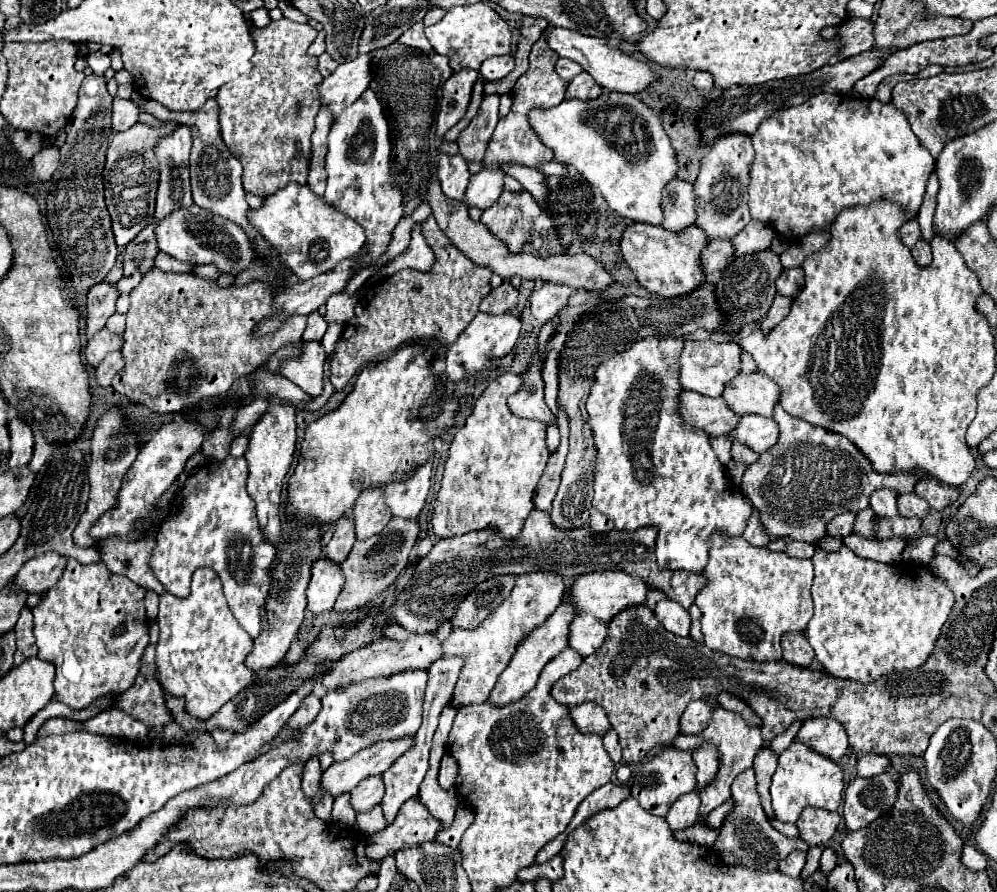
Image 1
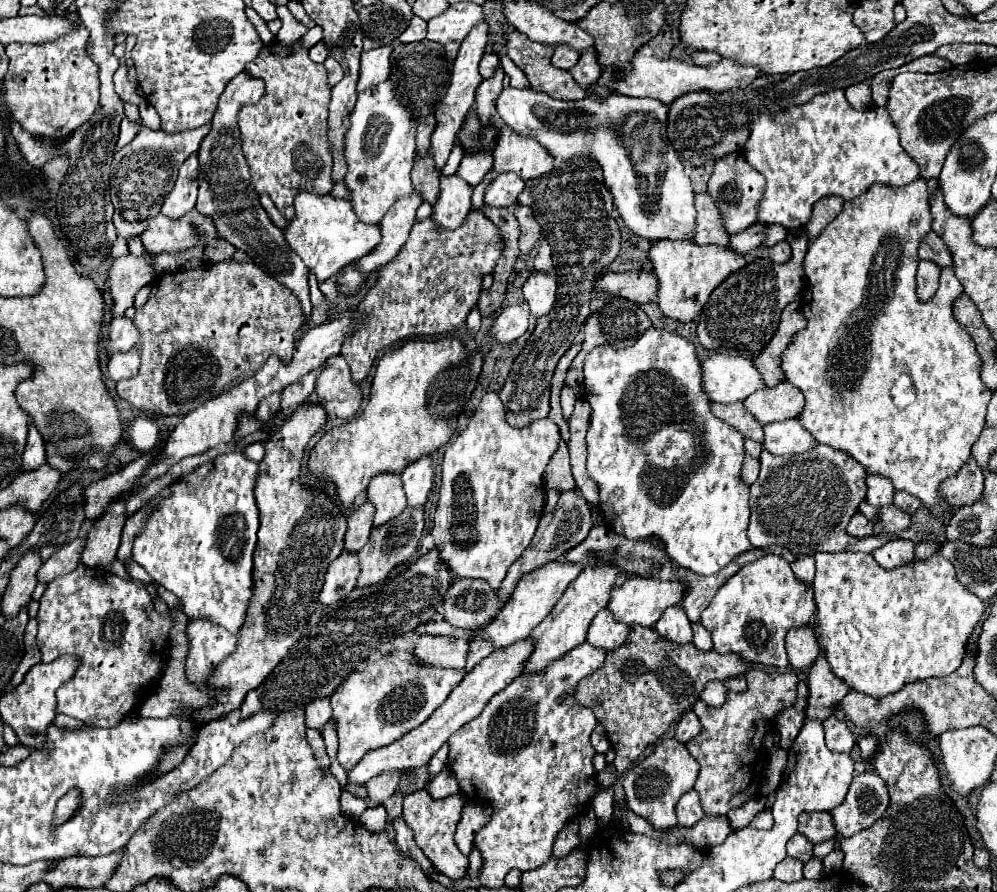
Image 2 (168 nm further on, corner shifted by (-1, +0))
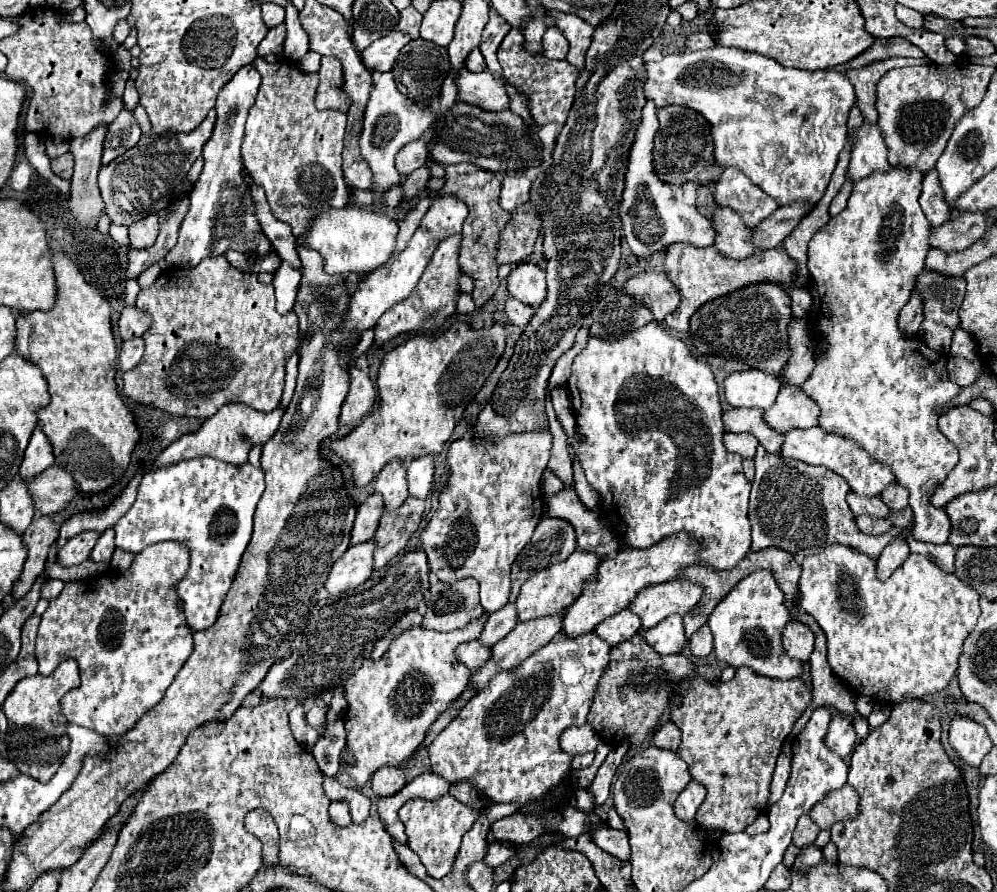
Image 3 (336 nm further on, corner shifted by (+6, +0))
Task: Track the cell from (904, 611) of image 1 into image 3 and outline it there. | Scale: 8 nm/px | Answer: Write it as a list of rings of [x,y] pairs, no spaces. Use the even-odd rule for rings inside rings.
[[[831,545],[817,555],[805,557],[801,567],[803,575],[799,581],[799,605],[825,631],[829,649],[827,659],[833,675],[843,679],[853,693],[865,695],[873,701],[897,703],[899,699],[939,693],[949,685],[957,671],[963,641],[975,627],[981,613],[979,595],[975,589],[971,589],[959,577],[943,573],[939,567],[935,567],[935,563],[915,553],[911,553],[887,581],[877,579],[877,559],[843,545]]]

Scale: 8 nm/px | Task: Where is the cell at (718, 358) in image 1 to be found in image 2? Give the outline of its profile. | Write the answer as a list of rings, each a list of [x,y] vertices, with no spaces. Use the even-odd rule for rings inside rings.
[[[712,353],[712,357],[700,361],[700,371],[702,387],[716,403],[744,401],[752,391],[766,387],[752,361],[738,355]]]

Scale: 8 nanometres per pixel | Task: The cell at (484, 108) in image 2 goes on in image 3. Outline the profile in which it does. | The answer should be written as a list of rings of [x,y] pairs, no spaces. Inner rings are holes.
[[[491,9],[489,21],[487,21],[485,29],[483,29],[483,41],[481,41],[479,49],[481,49],[481,53],[483,53],[485,61],[487,61],[489,71],[495,77],[501,77],[501,65],[497,61],[497,47],[503,41],[503,37],[509,33],[509,29],[511,29],[511,25],[497,11]]]

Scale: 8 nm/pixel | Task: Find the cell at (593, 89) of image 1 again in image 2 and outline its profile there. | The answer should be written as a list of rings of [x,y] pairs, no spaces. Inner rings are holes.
[[[584,51],[578,59],[578,63],[570,69],[570,75],[574,77],[574,81],[586,93],[590,93],[592,87],[598,83],[598,77],[600,77],[600,65],[596,61],[596,53],[594,51]]]

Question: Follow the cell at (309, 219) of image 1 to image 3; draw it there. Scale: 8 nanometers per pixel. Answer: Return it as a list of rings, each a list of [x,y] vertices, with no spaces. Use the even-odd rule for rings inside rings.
[[[347,205],[343,209],[331,209],[321,217],[317,217],[307,237],[299,237],[297,243],[319,251],[325,259],[325,271],[329,275],[335,273],[367,275],[389,263],[395,251],[397,233],[399,233],[399,225],[387,213],[375,209],[363,209],[357,205]]]

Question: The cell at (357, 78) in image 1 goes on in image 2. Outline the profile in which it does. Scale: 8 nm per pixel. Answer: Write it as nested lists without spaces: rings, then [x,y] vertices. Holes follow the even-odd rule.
[[[392,45],[362,53],[360,79],[356,85],[358,93],[366,91],[366,87],[374,87],[374,85],[388,79],[388,75],[390,75],[390,53],[392,53]]]

